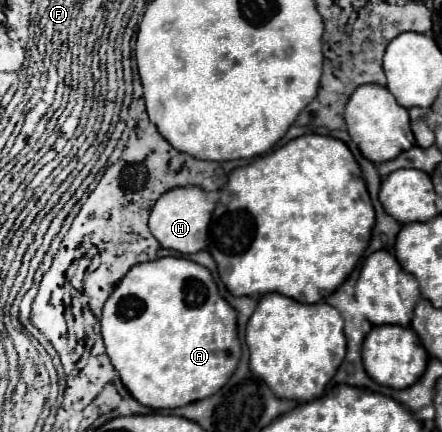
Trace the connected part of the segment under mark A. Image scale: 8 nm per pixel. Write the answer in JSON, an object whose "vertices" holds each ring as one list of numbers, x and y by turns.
{"vertices":[[163,256,135,264,107,298,101,316,101,334,111,364,131,396,153,410,177,408,219,392,237,368,241,344,237,338,237,310,219,294,211,272,181,256]]}

